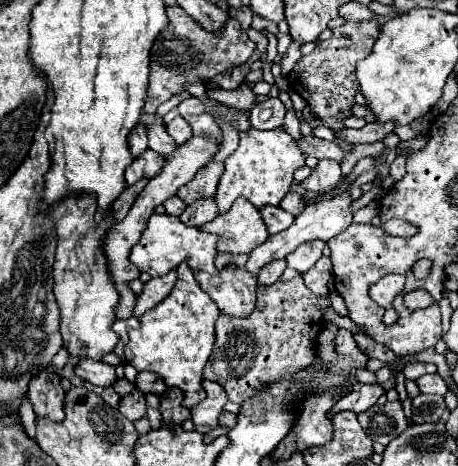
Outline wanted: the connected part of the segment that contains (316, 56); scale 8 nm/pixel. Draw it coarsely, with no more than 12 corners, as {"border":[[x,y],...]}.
{"border":[[378,20],[346,22],[286,76],[334,132],[360,92]]}

